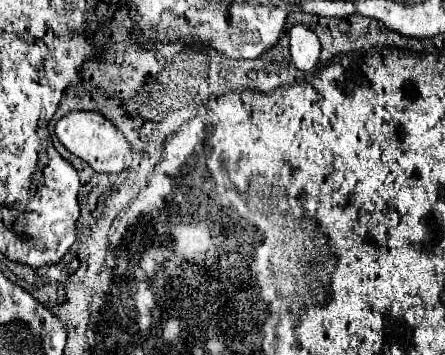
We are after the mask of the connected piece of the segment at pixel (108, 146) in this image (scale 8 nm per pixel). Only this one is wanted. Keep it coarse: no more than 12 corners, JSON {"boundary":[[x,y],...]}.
{"boundary":[[98,112],[56,122],[68,152],[96,172],[118,174],[126,138]]}

